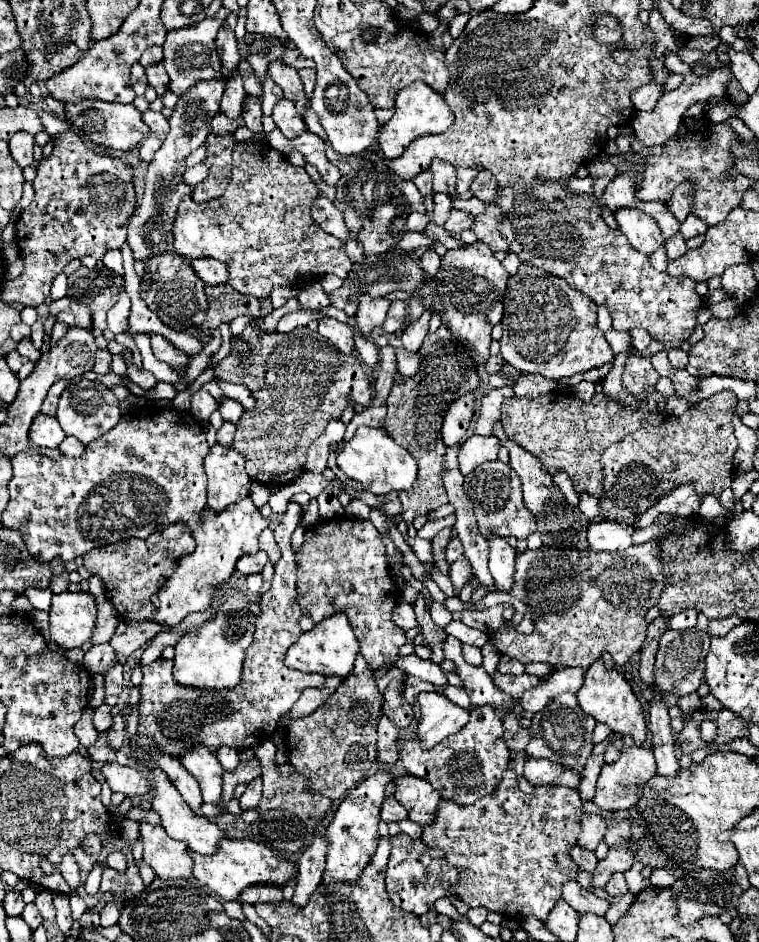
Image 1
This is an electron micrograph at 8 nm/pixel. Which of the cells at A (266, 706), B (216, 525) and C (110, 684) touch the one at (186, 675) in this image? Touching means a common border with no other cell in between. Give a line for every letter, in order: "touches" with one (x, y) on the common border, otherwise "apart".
A: touches (221, 689)
B: touches (220, 588)
C: apart

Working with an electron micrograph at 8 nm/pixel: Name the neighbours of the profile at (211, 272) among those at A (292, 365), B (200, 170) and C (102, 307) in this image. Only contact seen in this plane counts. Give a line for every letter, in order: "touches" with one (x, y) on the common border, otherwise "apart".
A: apart
B: apart
C: apart

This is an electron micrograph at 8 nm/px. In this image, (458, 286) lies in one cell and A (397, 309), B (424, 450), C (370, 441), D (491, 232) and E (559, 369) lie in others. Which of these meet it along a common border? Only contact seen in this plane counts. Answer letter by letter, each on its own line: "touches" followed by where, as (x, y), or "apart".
A: apart
B: touches (460, 339)
C: apart
D: touches (487, 245)
E: touches (504, 299)

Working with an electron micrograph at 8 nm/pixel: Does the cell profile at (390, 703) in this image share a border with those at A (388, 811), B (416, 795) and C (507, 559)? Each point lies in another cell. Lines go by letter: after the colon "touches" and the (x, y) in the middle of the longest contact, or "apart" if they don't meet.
A: apart
B: apart
C: apart

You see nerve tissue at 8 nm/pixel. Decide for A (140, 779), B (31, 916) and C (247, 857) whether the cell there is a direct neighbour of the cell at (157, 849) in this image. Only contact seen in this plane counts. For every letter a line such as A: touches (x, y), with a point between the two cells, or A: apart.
A: apart
B: apart
C: touches (193, 864)

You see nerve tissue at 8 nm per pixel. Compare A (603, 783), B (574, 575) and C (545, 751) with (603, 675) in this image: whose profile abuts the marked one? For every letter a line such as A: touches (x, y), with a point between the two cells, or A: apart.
A: touches (633, 740)
B: touches (592, 664)
C: touches (587, 713)

